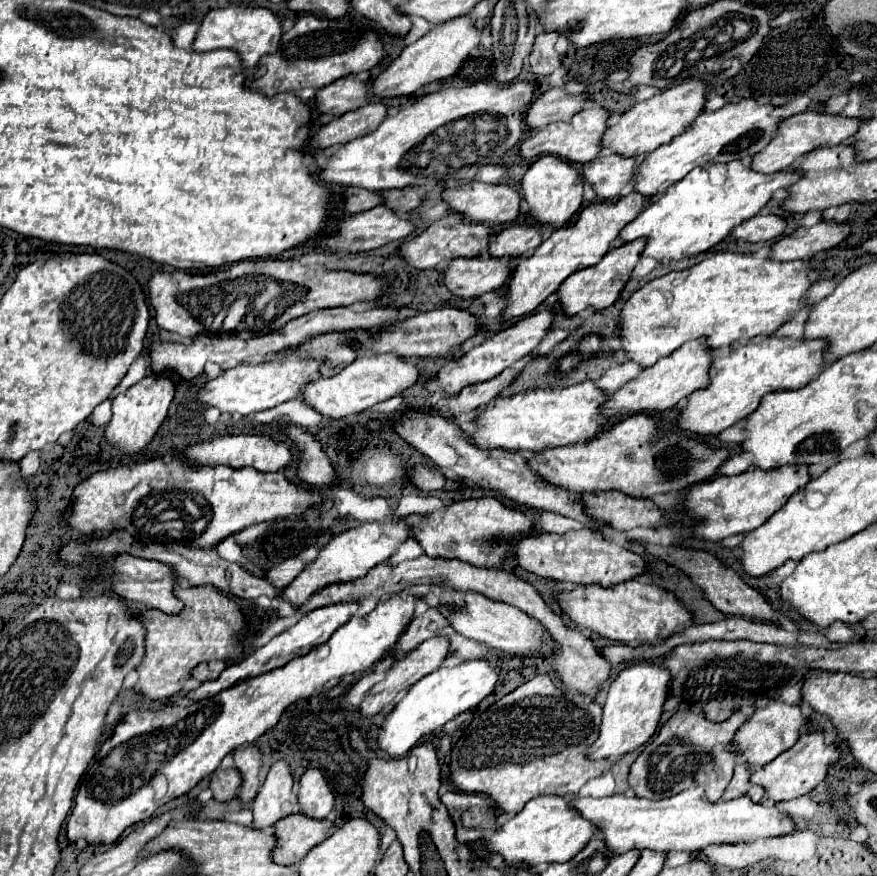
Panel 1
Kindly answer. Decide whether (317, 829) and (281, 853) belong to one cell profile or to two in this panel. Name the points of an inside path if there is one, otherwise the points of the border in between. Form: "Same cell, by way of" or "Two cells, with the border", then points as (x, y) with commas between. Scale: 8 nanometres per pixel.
Same cell, by way of (296, 835)

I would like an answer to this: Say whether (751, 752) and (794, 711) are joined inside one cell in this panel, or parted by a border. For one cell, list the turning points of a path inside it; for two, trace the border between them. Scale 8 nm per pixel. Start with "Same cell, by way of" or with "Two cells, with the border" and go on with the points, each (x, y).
Same cell, by way of (771, 733)

